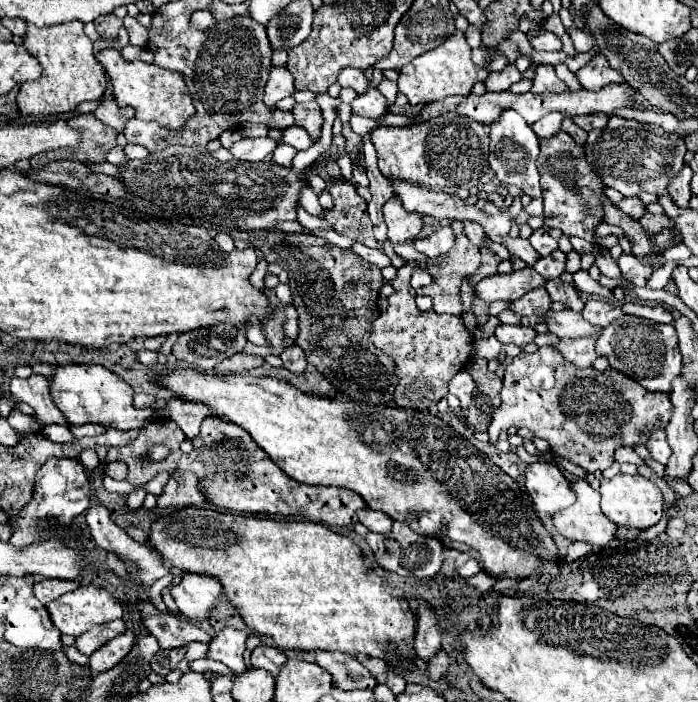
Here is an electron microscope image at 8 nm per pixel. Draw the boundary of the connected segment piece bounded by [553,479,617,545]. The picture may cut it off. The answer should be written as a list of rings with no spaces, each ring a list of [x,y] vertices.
[[[583,479],[573,483],[577,501],[553,515],[557,531],[571,541],[585,541],[591,545],[609,545],[617,535],[617,525],[611,523],[601,507],[599,493]]]

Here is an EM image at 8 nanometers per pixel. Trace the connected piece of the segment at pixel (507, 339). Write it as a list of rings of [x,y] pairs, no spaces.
[[[499,325],[495,329],[495,337],[501,343],[513,343],[513,345],[527,345],[533,343],[533,339],[537,337],[537,331],[533,327],[523,327],[523,325]]]

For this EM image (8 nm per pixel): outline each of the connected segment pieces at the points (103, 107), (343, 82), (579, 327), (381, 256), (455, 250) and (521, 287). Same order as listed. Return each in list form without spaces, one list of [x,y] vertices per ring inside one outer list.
[[[103,95],[103,97],[101,97],[99,107],[95,109],[95,117],[97,117],[99,121],[103,121],[105,125],[113,127],[117,133],[123,133],[125,123],[127,123],[127,119],[129,119],[129,117],[125,117],[125,115],[121,113],[121,107],[115,103],[113,95]]]
[[[343,69],[337,81],[342,87],[351,87],[355,89],[358,95],[367,91],[367,79],[365,79],[365,75],[361,75],[361,71],[357,71],[357,69]]]
[[[563,309],[559,313],[547,311],[547,315],[543,319],[549,325],[549,331],[555,333],[559,339],[579,339],[579,337],[599,339],[603,333],[603,327],[591,325],[589,321],[583,319],[581,313],[573,313],[569,309]]]
[[[355,243],[353,247],[353,252],[358,253],[358,255],[362,259],[368,261],[369,263],[375,264],[381,268],[391,265],[391,261],[385,253],[380,252],[377,249],[369,248],[361,243]]]
[[[451,221],[451,229],[455,233],[455,245],[449,249],[449,253],[443,257],[441,261],[441,269],[429,269],[431,277],[435,279],[433,285],[429,287],[423,287],[419,293],[421,295],[429,295],[433,299],[433,311],[435,313],[447,313],[447,315],[461,315],[463,313],[463,303],[461,303],[461,295],[459,295],[459,289],[461,289],[461,283],[463,279],[471,277],[479,263],[481,263],[481,253],[475,245],[471,245],[471,241],[465,237],[463,233],[463,223],[461,221]]]
[[[525,267],[521,271],[513,271],[509,275],[493,275],[487,277],[475,287],[477,297],[481,297],[487,303],[493,301],[517,301],[523,297],[527,291],[545,287],[547,279],[541,277],[533,267]]]

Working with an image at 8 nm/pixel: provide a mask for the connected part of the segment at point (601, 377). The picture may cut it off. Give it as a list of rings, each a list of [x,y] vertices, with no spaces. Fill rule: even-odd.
[[[539,347],[537,353],[519,353],[505,367],[505,377],[501,387],[501,407],[495,411],[495,417],[487,433],[489,433],[489,443],[497,445],[501,431],[507,431],[513,425],[527,427],[535,433],[535,437],[545,439],[551,445],[553,453],[593,473],[593,471],[605,471],[613,463],[613,453],[617,447],[647,445],[655,429],[665,429],[671,411],[673,405],[667,393],[647,391],[629,375],[613,367],[607,367],[605,371],[597,371],[593,367],[579,369],[577,365],[567,361],[557,349]]]

